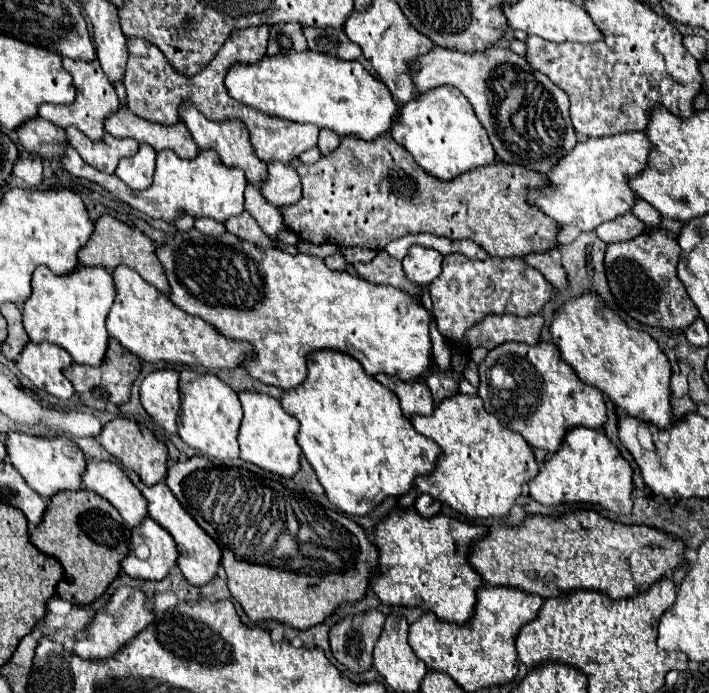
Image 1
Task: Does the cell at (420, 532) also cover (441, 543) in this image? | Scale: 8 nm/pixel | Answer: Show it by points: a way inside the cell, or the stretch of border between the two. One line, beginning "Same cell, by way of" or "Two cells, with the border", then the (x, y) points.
Same cell, by way of (432, 547)

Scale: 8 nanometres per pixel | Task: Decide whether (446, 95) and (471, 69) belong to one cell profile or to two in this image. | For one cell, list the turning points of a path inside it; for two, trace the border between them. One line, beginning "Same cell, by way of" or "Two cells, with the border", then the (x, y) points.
Two cells, with the border (420, 93), (429, 92), (429, 90), (440, 88), (441, 86), (454, 86), (458, 88), (472, 104), (477, 118), (479, 118), (480, 123), (487, 132)

